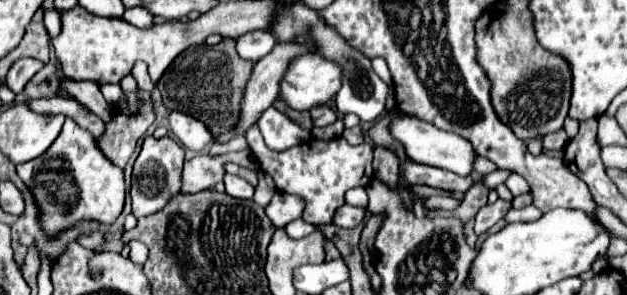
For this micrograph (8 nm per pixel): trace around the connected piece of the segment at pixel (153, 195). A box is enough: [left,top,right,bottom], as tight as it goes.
[131,135,185,217]

